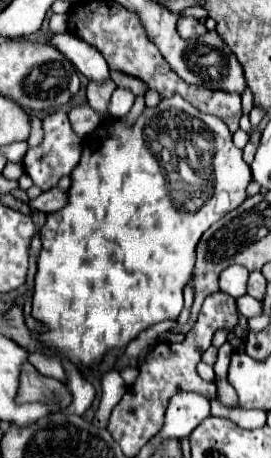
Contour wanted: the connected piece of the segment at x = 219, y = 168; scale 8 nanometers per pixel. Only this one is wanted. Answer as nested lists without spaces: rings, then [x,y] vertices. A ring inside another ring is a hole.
[[[175,95],[163,99],[155,109],[145,107],[131,129],[121,121],[99,125],[85,137],[81,163],[71,173],[71,179],[69,203],[53,213],[59,219],[47,215],[47,223],[41,229],[43,249],[37,257],[31,311],[35,321],[47,329],[39,331],[37,339],[45,349],[55,353],[31,353],[29,363],[35,365],[41,375],[57,381],[67,379],[63,359],[69,359],[77,367],[91,369],[101,363],[107,351],[125,347],[147,327],[179,317],[183,309],[183,287],[193,275],[195,247],[215,221],[247,199],[245,189],[251,181],[251,171],[241,157],[241,149],[233,145],[227,125]],[[195,133],[203,135],[203,139],[195,141]],[[205,137],[213,137],[215,141],[213,157],[203,157]]]

